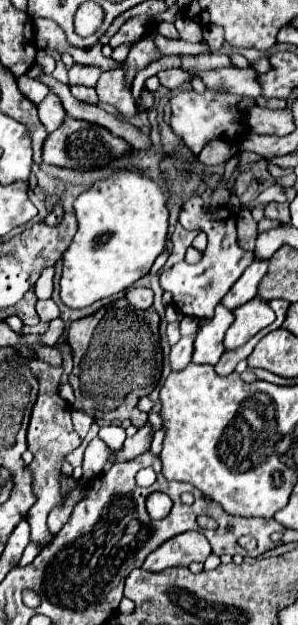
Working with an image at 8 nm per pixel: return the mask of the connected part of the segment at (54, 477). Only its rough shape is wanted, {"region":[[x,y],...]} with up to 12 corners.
{"region":[[30,363],[40,381],[28,427],[38,501],[30,541],[52,543],[48,511],[62,501],[60,467],[82,443],[58,395],[62,367]]}

